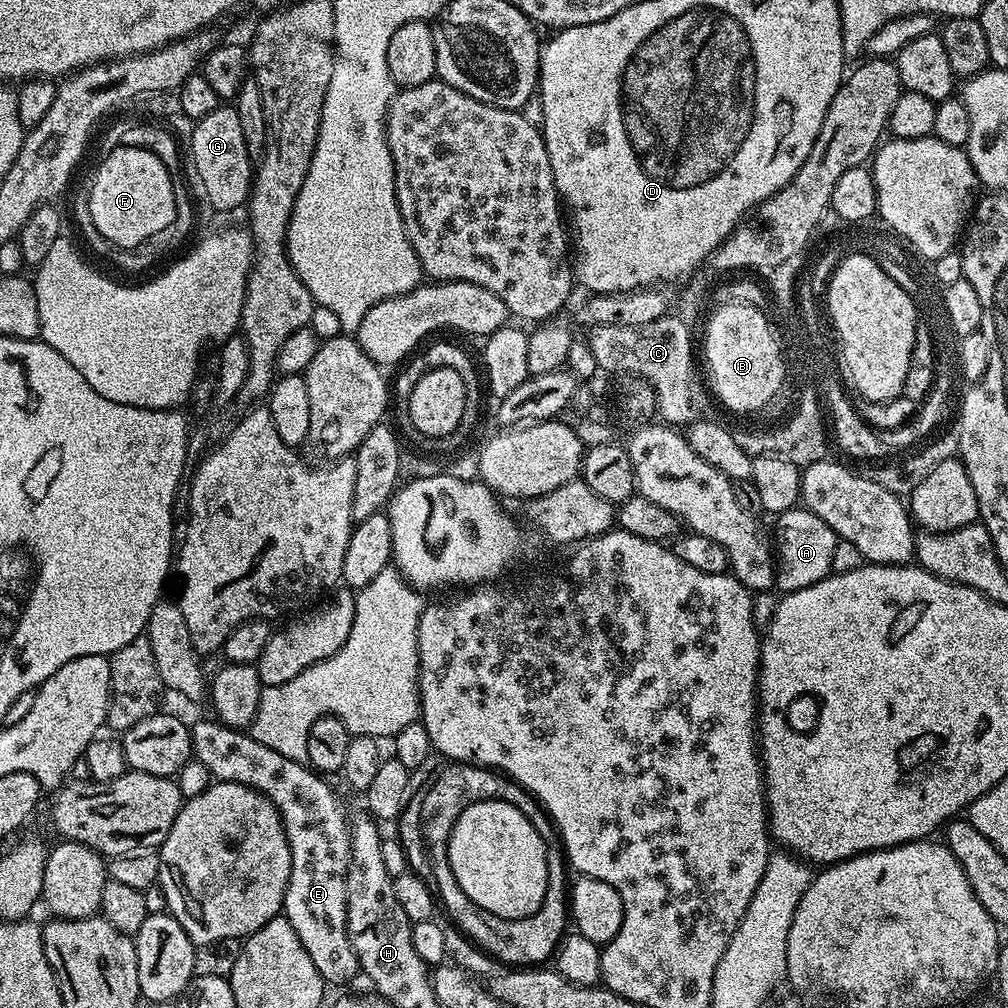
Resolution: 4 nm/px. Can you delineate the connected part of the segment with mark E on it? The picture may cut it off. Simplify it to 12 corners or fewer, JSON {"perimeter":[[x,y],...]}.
{"perimeter":[[215,718],[217,780],[261,792],[290,846],[282,914],[325,985],[361,975],[346,926],[350,812],[321,773]]}

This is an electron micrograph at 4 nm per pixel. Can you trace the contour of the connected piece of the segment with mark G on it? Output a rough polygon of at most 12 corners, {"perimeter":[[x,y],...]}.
{"perimeter":[[235,107],[195,121],[192,164],[220,212],[247,201],[254,161]]}

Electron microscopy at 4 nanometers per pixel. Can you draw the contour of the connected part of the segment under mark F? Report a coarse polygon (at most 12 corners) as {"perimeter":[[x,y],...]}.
{"perimeter":[[114,147],[87,189],[99,234],[135,249],[176,217],[172,173]]}

